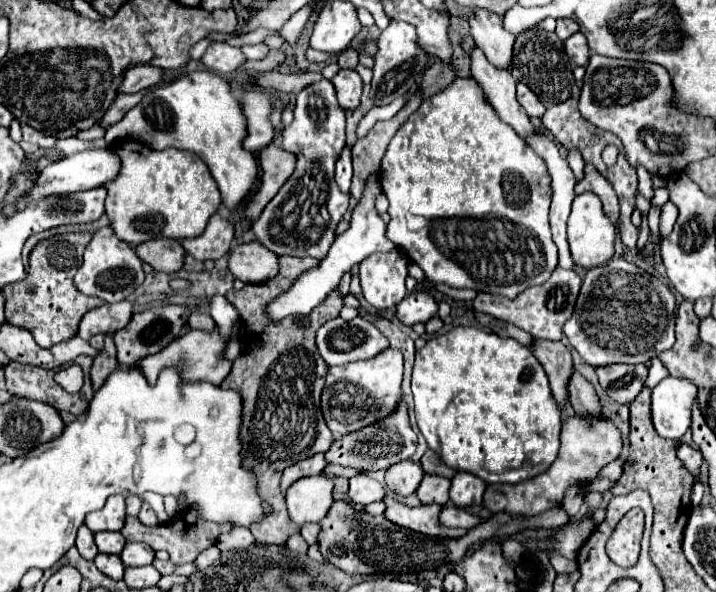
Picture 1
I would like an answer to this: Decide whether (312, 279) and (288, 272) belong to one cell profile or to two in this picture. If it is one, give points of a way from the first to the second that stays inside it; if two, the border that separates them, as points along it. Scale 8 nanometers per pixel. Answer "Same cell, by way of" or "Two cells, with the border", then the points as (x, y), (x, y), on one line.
Two cells, with the border (295, 318), (284, 319), (277, 325), (270, 323), (266, 319), (265, 306), (283, 292), (286, 292), (303, 272), (317, 265), (320, 261)

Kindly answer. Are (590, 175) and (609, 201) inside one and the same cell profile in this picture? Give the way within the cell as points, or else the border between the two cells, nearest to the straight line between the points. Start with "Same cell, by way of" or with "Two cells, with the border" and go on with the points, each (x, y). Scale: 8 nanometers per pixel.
Same cell, by way of (601, 188)

